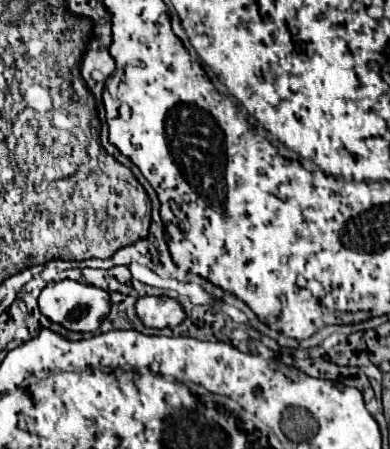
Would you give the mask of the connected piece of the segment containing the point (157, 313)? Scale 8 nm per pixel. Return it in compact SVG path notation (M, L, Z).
M140 297L136 303L136 313L146 327L176 327L184 321L186 313L176 299L170 297Z

